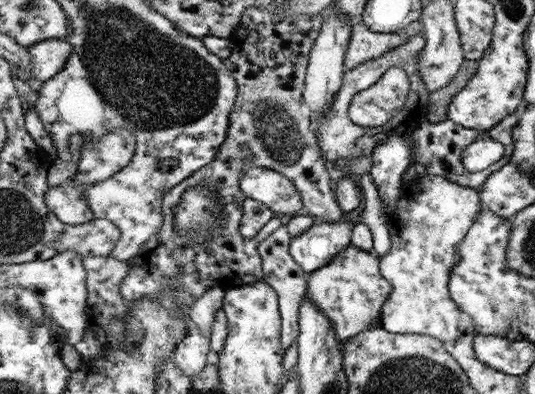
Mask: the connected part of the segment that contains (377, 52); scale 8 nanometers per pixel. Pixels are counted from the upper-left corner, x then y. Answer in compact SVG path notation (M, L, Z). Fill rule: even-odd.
M363 20L353 25L351 30L352 34L344 58L344 73L354 70L369 60L383 56L393 48L399 48L411 36L419 36L419 34L424 36L423 24L419 21L413 21L413 25L409 26L403 35L373 31L363 24Z

